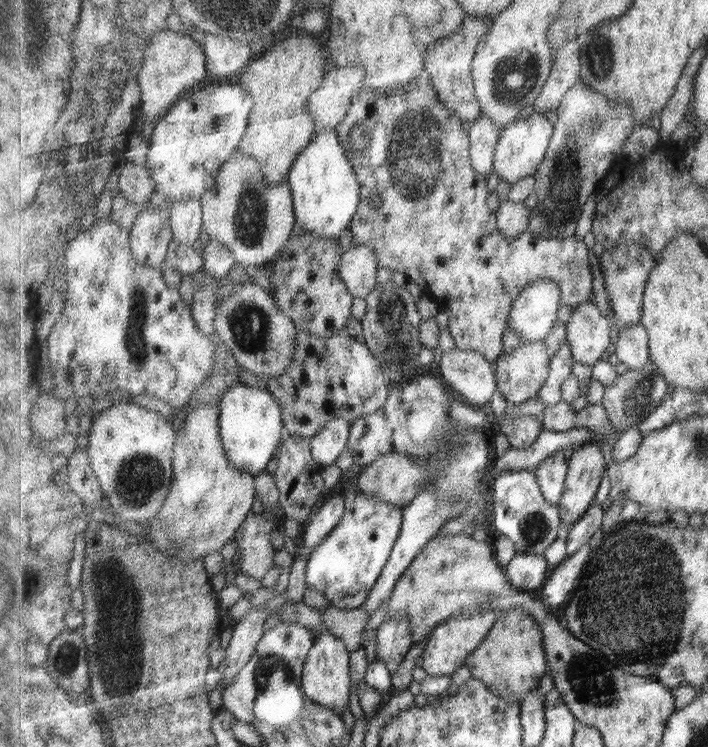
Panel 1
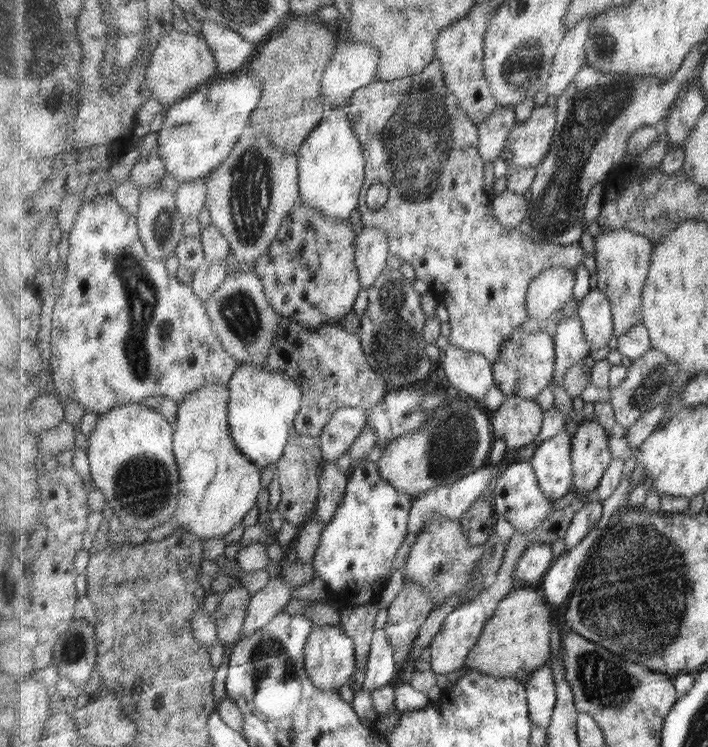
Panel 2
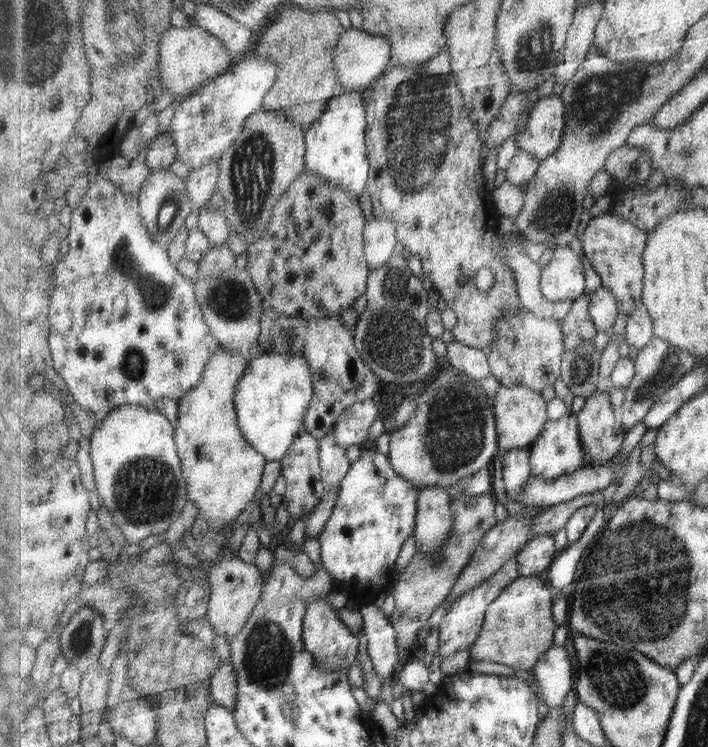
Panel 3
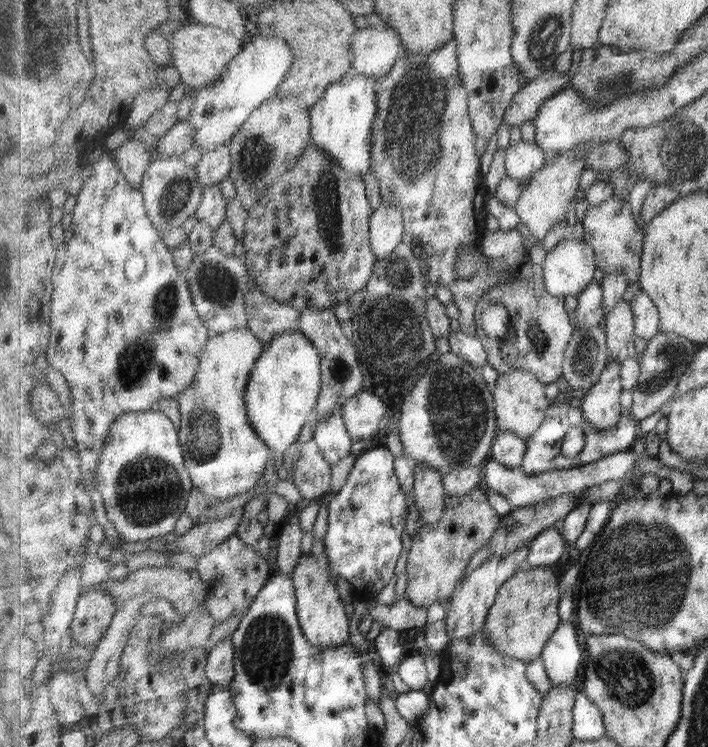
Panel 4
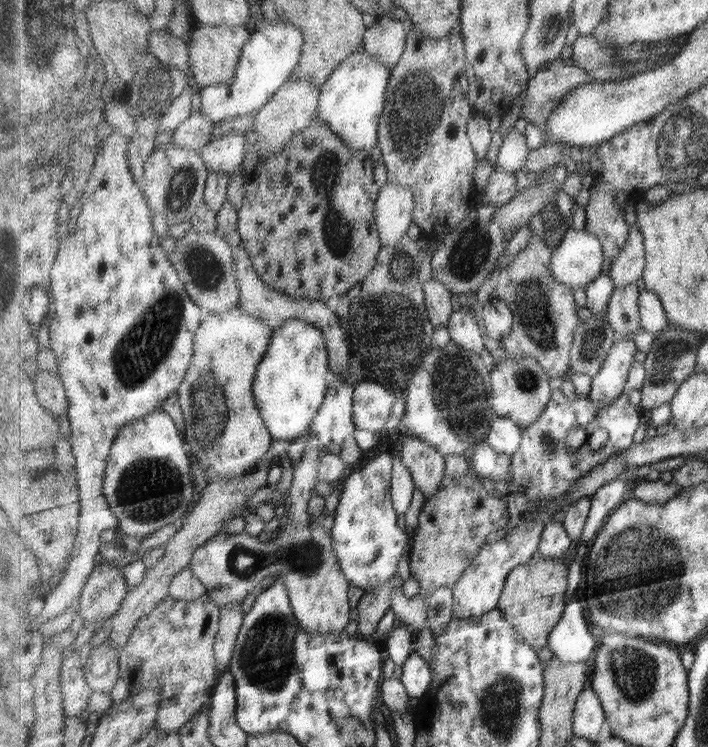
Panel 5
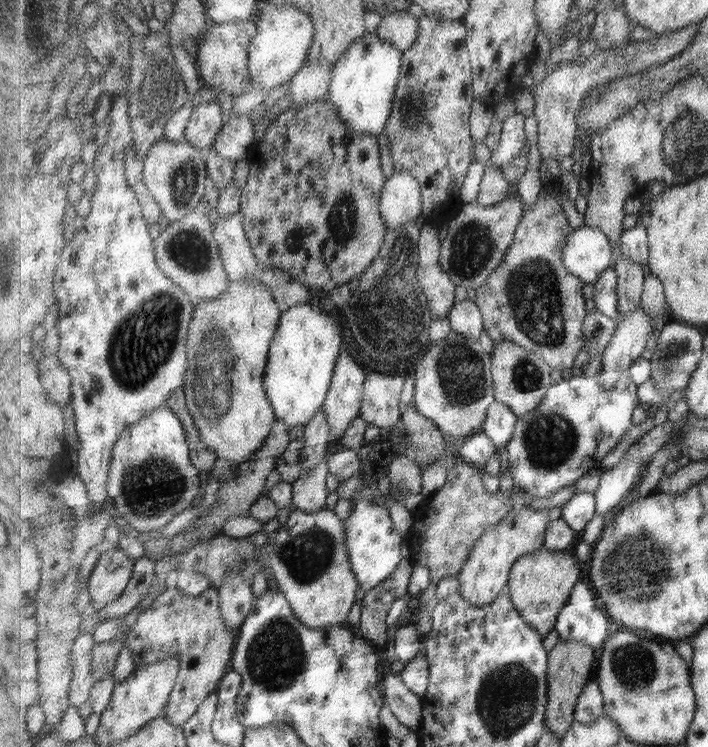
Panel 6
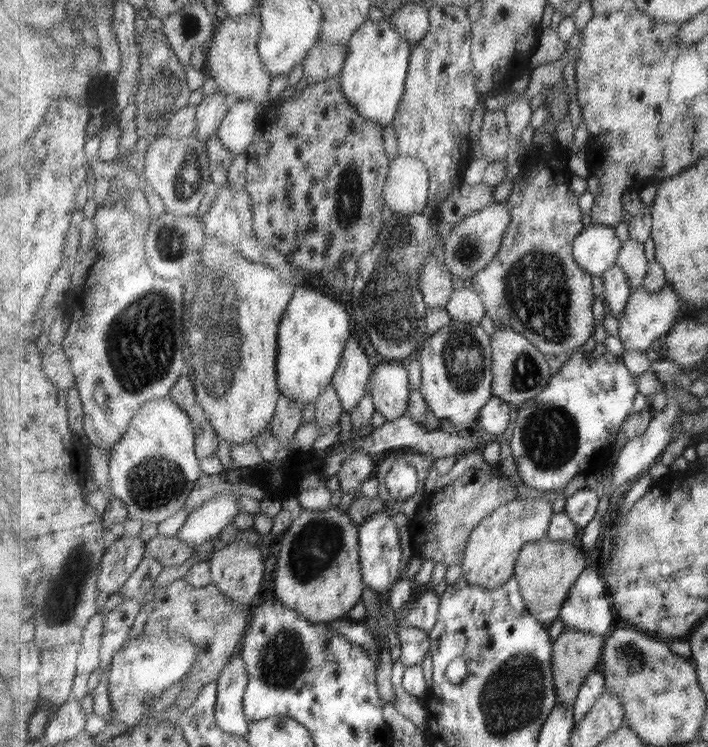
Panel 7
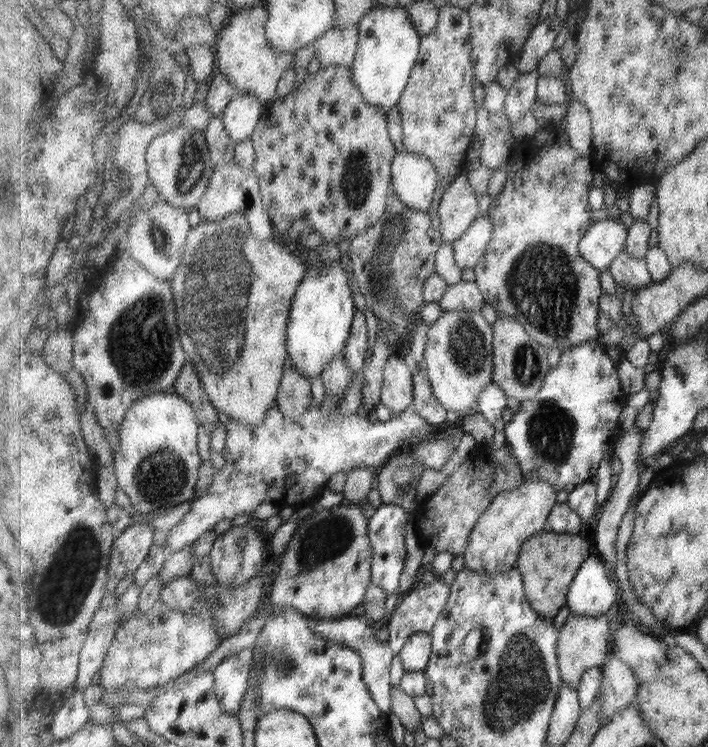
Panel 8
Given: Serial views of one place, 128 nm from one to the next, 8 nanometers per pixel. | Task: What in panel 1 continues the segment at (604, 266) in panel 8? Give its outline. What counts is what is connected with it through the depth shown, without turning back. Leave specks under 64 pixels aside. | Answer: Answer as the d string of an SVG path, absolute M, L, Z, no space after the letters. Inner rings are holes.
M544 278L530 284L513 303L509 315L509 329L513 329L520 337L522 342L535 342L544 340L551 334L551 330L558 323L559 308L561 308L561 289L555 280Z

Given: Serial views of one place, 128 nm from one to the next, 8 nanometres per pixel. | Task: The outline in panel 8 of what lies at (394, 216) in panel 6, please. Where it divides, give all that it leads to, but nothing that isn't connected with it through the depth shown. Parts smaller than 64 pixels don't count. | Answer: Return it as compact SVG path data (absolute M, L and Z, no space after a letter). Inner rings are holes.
M401 150L392 162L393 192L413 210L427 212L433 206L439 173L429 158Z

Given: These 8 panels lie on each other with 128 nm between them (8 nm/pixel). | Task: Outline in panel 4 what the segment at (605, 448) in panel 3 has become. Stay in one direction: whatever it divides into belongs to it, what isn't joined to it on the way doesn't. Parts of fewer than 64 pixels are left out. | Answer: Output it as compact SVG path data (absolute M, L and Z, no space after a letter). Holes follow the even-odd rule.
M624 355L611 360L602 372L599 382L585 392L581 411L585 419L599 431L611 431L621 421L621 392L624 390L621 378L621 361Z

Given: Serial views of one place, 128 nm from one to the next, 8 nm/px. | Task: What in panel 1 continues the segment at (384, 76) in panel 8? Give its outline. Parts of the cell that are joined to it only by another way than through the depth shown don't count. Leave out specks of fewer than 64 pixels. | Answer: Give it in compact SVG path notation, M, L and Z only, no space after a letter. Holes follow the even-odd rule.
M336 128L317 133L312 143L297 157L287 177L294 197L299 232L308 230L317 238L339 238L343 230L350 228L363 202L361 183L351 160L350 151L341 144Z

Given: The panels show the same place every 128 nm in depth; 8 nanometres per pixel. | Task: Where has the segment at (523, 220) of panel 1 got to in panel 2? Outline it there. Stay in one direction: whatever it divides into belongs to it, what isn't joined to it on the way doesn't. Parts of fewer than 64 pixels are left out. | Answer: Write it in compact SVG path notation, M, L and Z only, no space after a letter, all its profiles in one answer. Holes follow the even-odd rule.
M509 189L503 194L495 195L492 206L495 216L507 230L520 228L529 212L529 202L525 196Z

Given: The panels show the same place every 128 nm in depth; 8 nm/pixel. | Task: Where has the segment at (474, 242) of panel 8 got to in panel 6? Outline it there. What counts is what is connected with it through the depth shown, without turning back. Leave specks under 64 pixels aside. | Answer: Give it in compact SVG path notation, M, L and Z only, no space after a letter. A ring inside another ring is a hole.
M518 196L508 197L503 202L491 206L483 206L477 201L465 204L449 221L447 236L441 241L440 267L447 272L450 280L457 286L475 290L483 286L496 268L504 262L504 256L508 254L509 247L513 244L517 229L525 214L525 204Z

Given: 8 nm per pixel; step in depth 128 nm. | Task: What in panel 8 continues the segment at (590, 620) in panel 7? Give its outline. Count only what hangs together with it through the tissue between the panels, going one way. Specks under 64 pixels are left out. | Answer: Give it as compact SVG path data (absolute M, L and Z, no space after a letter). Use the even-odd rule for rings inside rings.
M598 553L585 560L568 592L569 611L579 616L605 616L619 594L618 583L611 580L609 565Z

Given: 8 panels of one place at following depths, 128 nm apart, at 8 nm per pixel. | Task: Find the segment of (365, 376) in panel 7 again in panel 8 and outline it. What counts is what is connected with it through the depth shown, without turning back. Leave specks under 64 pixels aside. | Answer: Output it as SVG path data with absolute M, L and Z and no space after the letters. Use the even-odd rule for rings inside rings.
M357 312L354 316L352 335L349 337L344 356L353 376L364 370L369 350L369 330L367 330L367 318L365 314Z

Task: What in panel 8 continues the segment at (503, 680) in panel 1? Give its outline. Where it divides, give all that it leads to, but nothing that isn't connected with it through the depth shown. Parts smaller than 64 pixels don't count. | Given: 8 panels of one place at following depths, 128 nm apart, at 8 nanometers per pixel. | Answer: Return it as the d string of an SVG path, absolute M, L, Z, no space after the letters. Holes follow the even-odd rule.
M545 530L530 537L516 567L524 576L526 596L532 607L545 617L554 617L568 604L568 592L582 564L593 554L594 546L579 534L558 534Z

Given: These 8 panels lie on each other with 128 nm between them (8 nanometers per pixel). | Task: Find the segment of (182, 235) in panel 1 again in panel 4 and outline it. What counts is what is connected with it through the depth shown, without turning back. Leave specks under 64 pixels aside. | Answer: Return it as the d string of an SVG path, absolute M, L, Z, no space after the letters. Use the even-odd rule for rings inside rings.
M230 142L217 150L201 156L195 169L203 187L213 186L230 176L232 165Z

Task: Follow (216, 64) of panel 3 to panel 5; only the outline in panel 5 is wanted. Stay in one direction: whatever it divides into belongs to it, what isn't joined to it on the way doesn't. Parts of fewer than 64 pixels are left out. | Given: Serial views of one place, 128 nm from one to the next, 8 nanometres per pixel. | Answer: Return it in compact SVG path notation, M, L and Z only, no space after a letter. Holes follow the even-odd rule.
M200 25L185 36L189 49L190 80L198 90L211 85L227 84L235 78L245 43L252 38L252 28L248 26Z

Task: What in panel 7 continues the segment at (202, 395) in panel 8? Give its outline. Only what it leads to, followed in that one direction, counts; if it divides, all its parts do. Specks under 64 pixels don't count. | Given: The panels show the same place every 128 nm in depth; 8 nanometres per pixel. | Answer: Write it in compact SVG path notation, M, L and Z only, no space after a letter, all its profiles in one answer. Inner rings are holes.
M188 375L182 376L173 387L169 396L173 403L179 405L185 413L189 414L196 429L196 453L198 458L214 458L217 448L219 448L219 435L213 429L213 424L209 421L209 415L199 404L197 393L195 392L194 382Z

